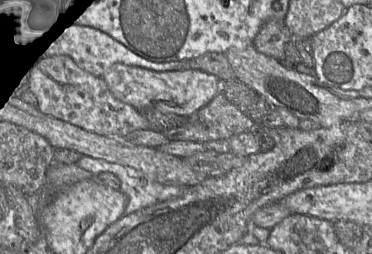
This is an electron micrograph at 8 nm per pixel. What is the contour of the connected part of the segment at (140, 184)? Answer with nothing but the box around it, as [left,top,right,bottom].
[76,155,184,215]

